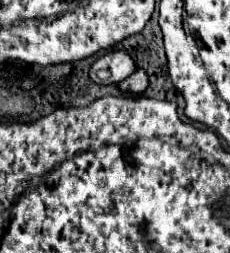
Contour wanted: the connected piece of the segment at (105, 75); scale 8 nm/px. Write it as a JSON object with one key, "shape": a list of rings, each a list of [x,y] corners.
{"shape":[[[108,52],[100,56],[92,66],[90,66],[90,78],[96,84],[108,86],[108,84],[118,84],[120,80],[128,78],[136,70],[134,60],[126,52]]]}

